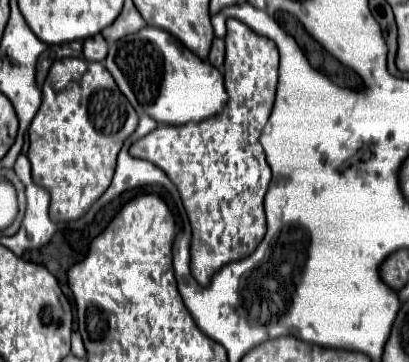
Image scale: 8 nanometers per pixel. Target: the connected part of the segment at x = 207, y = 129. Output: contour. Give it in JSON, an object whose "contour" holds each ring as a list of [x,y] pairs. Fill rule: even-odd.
{"contour":[[[237,19],[227,21],[227,55],[225,55],[225,89],[229,93],[229,101],[223,113],[213,115],[199,123],[187,123],[181,127],[159,125],[155,131],[139,139],[131,145],[129,153],[139,159],[147,159],[161,167],[167,177],[177,185],[183,207],[191,221],[193,241],[191,241],[191,271],[193,277],[207,287],[211,277],[227,263],[243,259],[251,255],[261,239],[265,237],[266,216],[263,213],[263,197],[271,181],[271,169],[265,161],[263,147],[259,143],[259,135],[271,115],[275,89],[277,89],[277,69],[279,69],[279,51],[273,41],[253,33],[245,23]]]}

